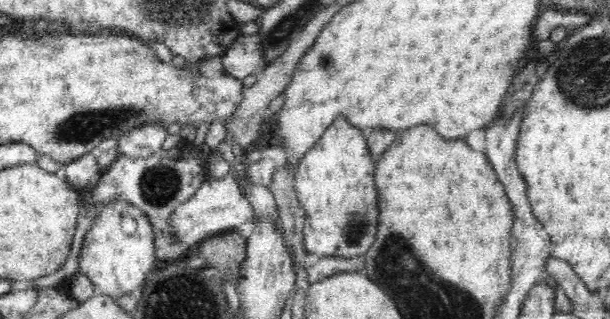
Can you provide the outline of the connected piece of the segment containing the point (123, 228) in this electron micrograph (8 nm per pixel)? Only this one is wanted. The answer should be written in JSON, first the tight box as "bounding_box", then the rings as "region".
{"bounding_box":[79,197,157,298],"region":[[[123,197],[109,199],[97,212],[86,232],[79,253],[80,271],[98,288],[99,293],[119,298],[135,288],[143,288],[151,271],[157,268],[155,231],[149,215]]]}

